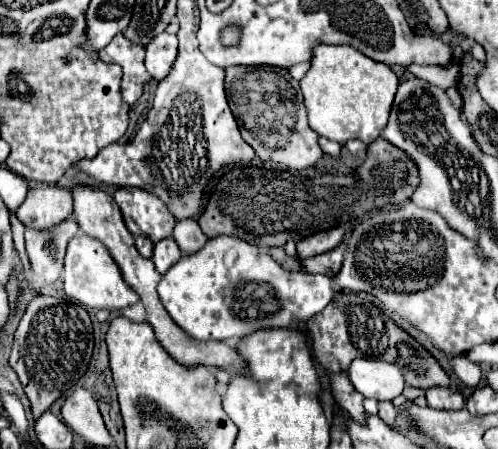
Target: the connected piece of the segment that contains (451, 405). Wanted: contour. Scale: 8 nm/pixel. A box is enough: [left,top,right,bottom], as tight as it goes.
[425,388,465,410]

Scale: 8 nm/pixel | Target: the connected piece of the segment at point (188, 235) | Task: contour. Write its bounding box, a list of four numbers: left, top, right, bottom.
[173,220,207,254]

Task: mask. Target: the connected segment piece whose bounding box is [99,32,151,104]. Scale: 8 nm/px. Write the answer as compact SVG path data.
M121 32L107 44L107 48L99 50L99 58L103 62L113 62L123 68L123 82L121 82L121 92L123 100L127 104L133 104L139 100L143 92L143 84L151 80L147 74L143 60L145 60L145 46L143 44L133 44L129 42Z

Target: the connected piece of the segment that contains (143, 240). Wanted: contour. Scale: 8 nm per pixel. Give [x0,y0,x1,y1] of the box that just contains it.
[135,236,153,258]

